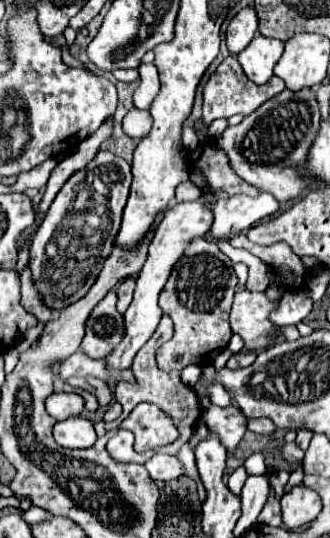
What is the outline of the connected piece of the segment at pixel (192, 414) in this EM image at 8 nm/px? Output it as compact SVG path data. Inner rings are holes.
M163 315L162 319L155 330L154 334L149 338L149 342L137 352L135 360L133 360L133 376L135 382L119 382L119 386L115 388L115 400L123 406L123 414L121 420L127 418L127 414L139 404L139 402L153 402L157 406L161 406L175 422L177 430L179 430L179 438L171 444L171 448L179 448L183 446L193 432L193 422L197 422L201 418L201 404L197 394L193 394L193 388L181 382L181 374L178 371L165 372L157 368L155 364L155 350L165 344L169 340L169 336L173 336L174 328L173 322L167 315Z

